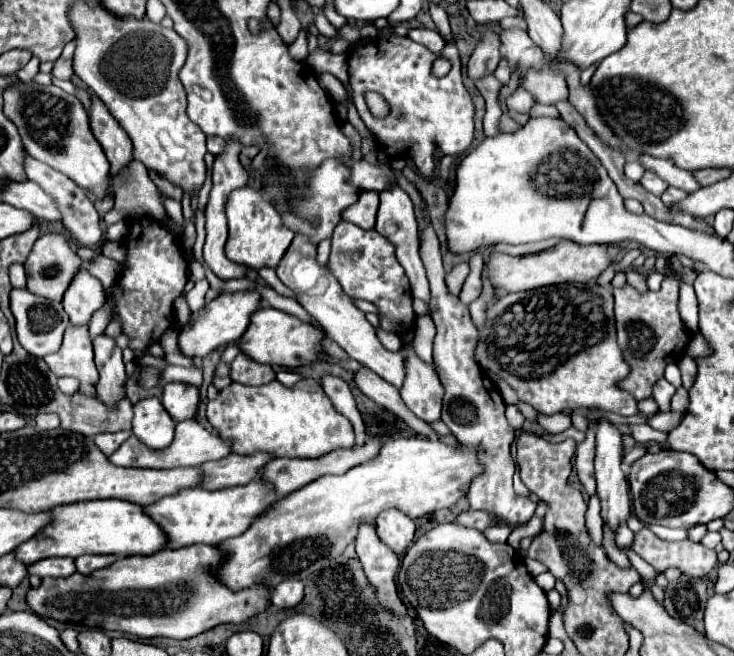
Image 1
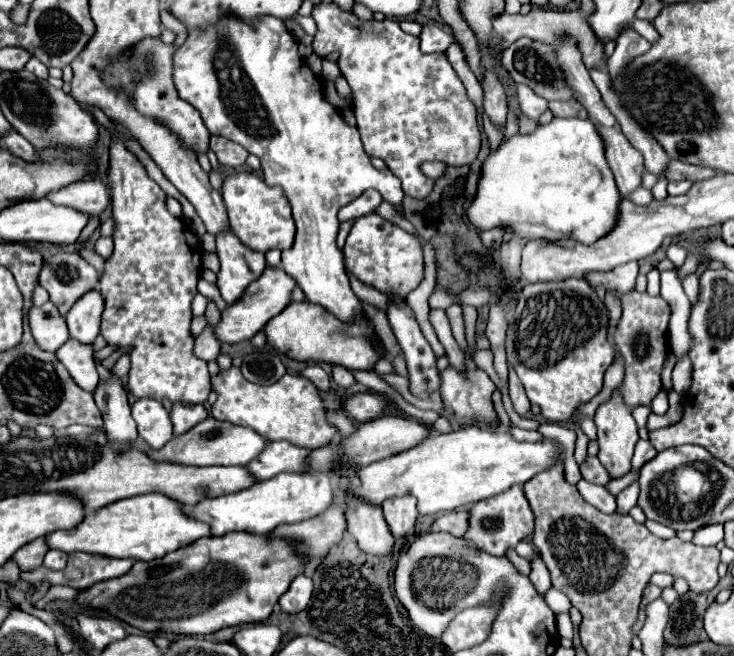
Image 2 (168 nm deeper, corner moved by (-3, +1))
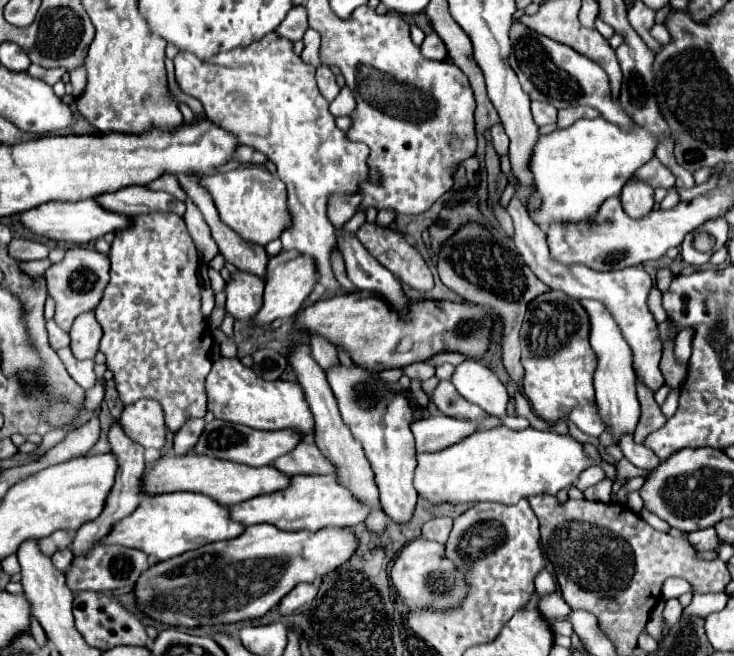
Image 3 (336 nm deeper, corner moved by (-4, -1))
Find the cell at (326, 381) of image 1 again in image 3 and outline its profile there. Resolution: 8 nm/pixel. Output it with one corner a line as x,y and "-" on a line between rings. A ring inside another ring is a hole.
315,335
311,337
311,355
321,365
323,371
329,371
339,365
337,349
329,341
325,341
323,337
315,337

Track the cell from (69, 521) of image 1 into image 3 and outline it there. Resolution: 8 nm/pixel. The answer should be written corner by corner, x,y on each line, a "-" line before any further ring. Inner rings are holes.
159,493
159,495
143,495
139,507
117,521
113,529
97,541
97,545
123,545
129,549
143,551
145,555
155,557
157,561
181,555
191,551
193,547
201,547
205,543
223,541
241,535
243,525
229,519
229,509
217,505
213,499
199,493

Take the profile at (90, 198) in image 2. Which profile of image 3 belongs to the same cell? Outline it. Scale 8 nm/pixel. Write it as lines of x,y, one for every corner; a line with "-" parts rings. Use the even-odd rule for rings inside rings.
123,187
111,193
95,197
95,201
105,209
119,215
139,215
147,211
173,211
177,215
185,213
185,203
177,201
173,195
163,191
151,191
147,187

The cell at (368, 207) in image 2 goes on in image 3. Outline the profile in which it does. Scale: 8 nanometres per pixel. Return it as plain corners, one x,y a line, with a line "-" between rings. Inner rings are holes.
333,195
333,199
329,199
329,221
335,227
343,227
359,209
363,197
357,195

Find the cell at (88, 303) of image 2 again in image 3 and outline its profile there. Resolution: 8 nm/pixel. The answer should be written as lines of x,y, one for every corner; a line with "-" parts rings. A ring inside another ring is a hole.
93,311
81,313
69,331
71,335
71,351
77,359
93,359
99,349
101,325
95,319

